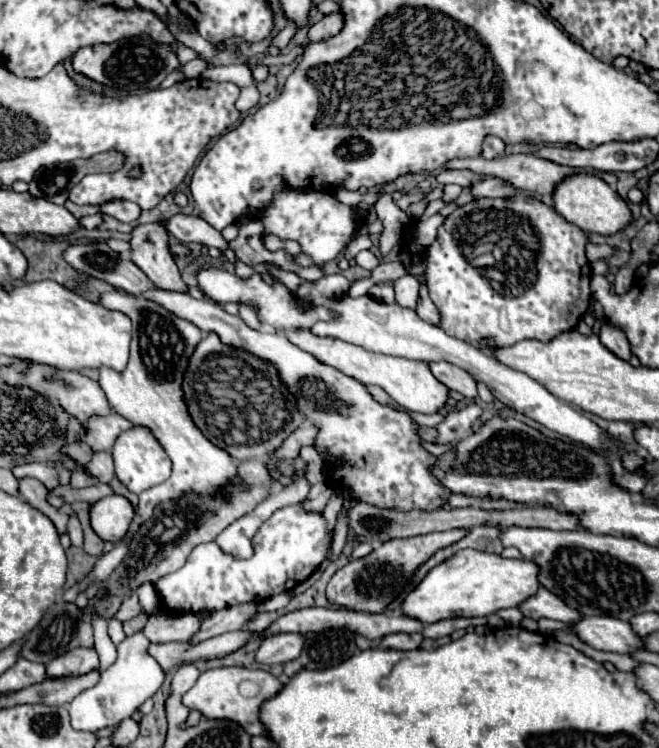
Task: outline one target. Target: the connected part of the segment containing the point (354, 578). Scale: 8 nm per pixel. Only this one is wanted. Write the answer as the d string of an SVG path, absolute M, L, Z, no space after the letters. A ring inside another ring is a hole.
M452 529L444 533L428 533L428 535L418 535L410 539L390 539L382 543L380 547L376 547L370 555L362 559L352 559L342 569L338 569L334 577L328 581L326 599L334 605L340 605L358 613L386 613L388 605L396 597L408 593L412 575L436 551L460 541L462 537L466 537L466 533L468 533L466 529Z

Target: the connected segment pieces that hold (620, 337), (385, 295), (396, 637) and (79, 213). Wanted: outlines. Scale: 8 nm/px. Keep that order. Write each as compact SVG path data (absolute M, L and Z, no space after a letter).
M604 323L604 327L600 329L600 341L602 345L612 351L616 357L624 359L624 361L630 361L630 345L628 345L628 339L626 335L616 329L616 327L610 327L608 323Z
M372 285L368 295L376 301L386 301L386 303L392 303L394 301L394 293L390 289L390 285Z
M392 633L382 639L382 645L386 649L398 649L398 651L410 651L418 649L422 643L422 633Z
M68 201L64 207L66 207L70 213L74 213L78 219L80 219L80 217L86 217L86 215L94 215L94 213L100 211L98 205L76 205L76 203L72 203L72 201Z

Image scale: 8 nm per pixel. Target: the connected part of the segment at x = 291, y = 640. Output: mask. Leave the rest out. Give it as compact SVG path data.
M278 633L260 645L260 651L256 653L256 661L260 663L288 663L300 657L304 649L306 637L302 633Z

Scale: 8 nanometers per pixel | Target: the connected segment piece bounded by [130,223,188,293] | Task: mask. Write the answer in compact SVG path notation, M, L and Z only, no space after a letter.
M162 223L138 225L132 231L132 261L146 273L154 289L188 293L180 271L168 251L168 231Z

